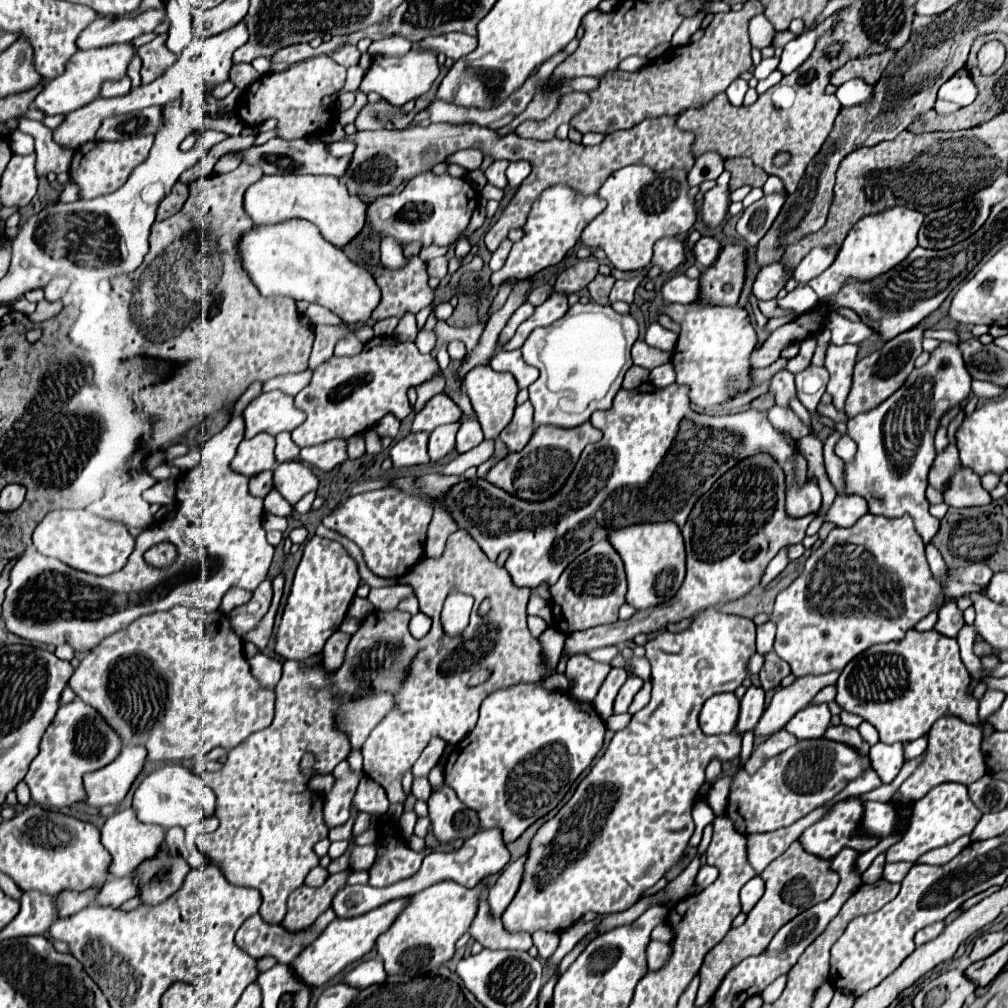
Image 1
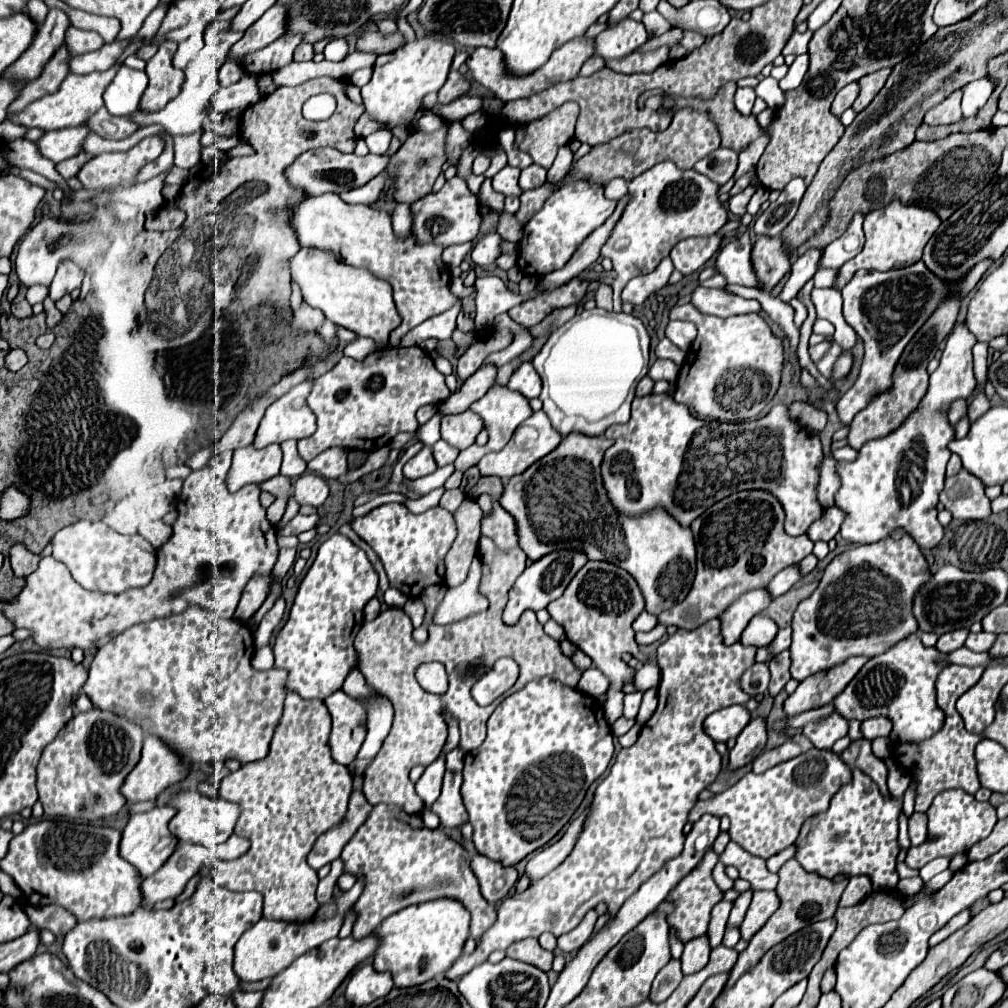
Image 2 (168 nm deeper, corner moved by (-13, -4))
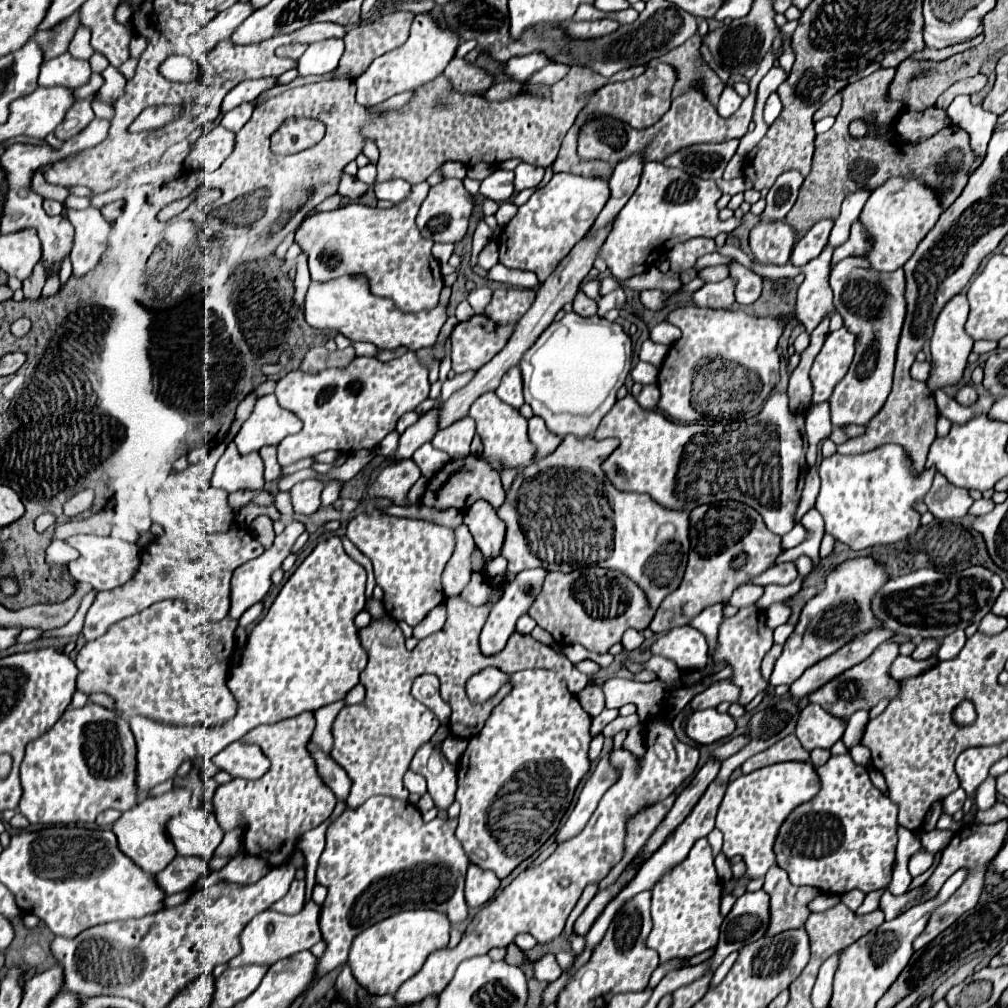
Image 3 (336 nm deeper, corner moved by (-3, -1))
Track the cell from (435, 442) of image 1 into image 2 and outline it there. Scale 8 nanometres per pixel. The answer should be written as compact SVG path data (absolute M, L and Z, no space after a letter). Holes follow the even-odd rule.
M439 440L435 446L433 446L433 456L435 456L435 462L437 466L445 466L445 464L451 464L455 462L459 450L449 446L445 440Z

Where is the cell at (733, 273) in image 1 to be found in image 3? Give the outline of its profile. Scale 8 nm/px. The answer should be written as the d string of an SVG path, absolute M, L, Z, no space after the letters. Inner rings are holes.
M761 221L751 229L751 251L763 265L785 265L791 257L797 233L785 221Z

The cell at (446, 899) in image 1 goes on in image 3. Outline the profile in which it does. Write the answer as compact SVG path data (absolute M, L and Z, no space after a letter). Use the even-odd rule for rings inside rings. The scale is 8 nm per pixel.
M403 911L395 913L353 939L349 949L349 967L353 977L371 995L395 995L397 989L411 979L425 963L425 959L449 943L449 921L445 913L439 911Z

